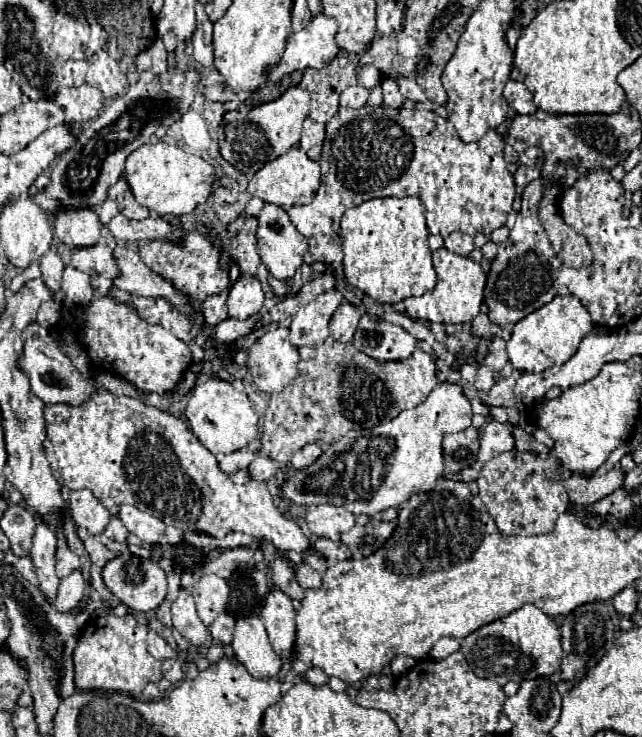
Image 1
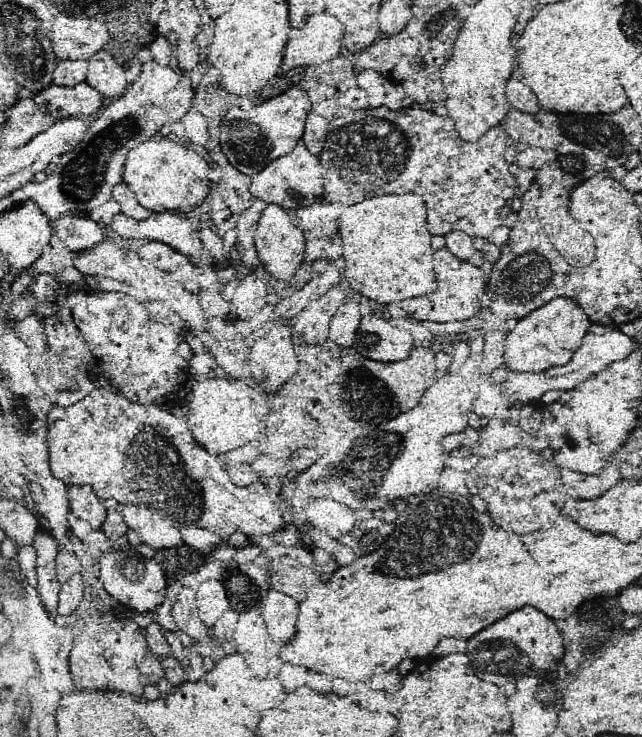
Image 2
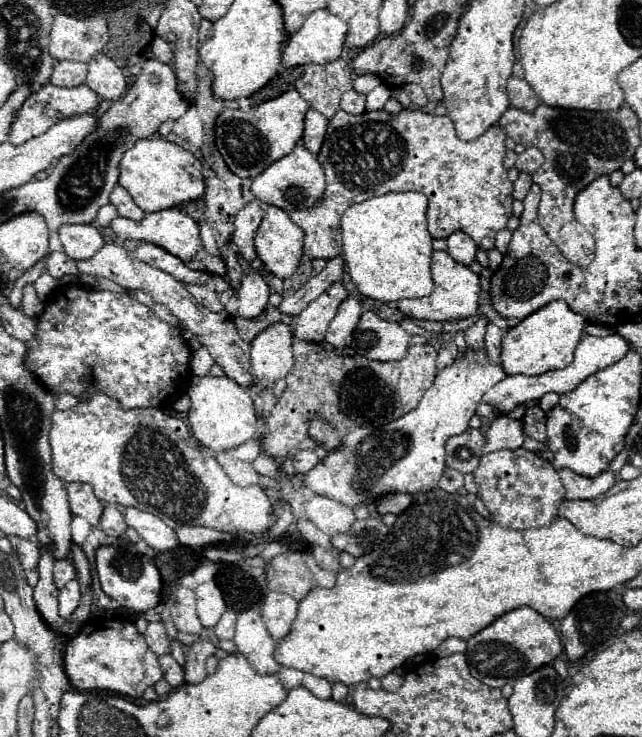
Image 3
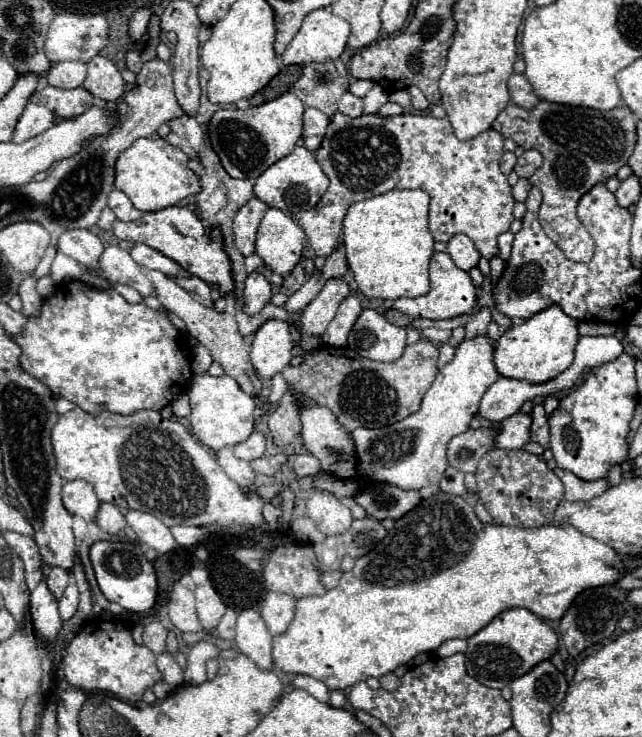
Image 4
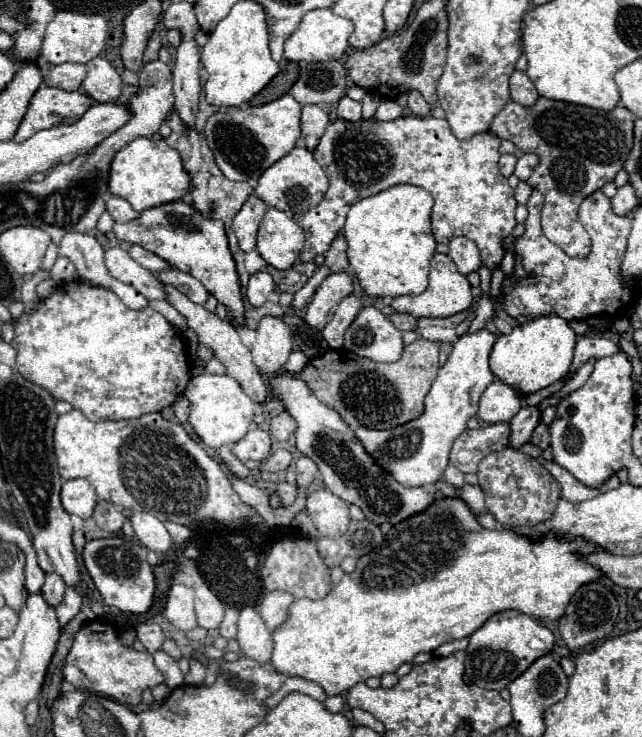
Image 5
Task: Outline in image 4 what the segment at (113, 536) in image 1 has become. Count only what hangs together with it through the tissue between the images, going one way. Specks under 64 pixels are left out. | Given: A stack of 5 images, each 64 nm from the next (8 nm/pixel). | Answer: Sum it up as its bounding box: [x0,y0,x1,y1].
[94,504,126,534]

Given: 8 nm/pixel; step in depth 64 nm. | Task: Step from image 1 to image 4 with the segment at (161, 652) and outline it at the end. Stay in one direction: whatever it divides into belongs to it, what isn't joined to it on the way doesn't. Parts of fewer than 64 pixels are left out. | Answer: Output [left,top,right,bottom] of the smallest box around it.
[144,622,166,654]

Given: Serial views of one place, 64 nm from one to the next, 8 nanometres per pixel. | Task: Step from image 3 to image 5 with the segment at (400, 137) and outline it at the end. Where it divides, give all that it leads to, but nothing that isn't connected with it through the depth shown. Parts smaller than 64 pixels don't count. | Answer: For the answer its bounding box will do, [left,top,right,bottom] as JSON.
[296,116,518,272]

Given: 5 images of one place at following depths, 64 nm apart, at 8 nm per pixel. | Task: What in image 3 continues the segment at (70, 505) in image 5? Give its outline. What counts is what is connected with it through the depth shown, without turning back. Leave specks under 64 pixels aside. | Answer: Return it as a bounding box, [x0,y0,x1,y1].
[66,482,102,524]

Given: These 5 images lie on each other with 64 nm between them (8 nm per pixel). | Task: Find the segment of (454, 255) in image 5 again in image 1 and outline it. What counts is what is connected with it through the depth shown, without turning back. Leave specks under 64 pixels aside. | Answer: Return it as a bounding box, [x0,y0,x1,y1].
[444,232,474,256]

